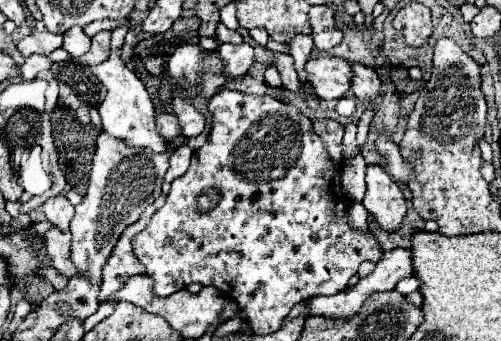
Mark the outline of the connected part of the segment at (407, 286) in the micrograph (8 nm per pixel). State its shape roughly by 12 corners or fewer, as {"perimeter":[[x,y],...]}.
{"perimeter":[[404,278],[394,290],[400,294],[416,292],[420,282],[416,278]]}

